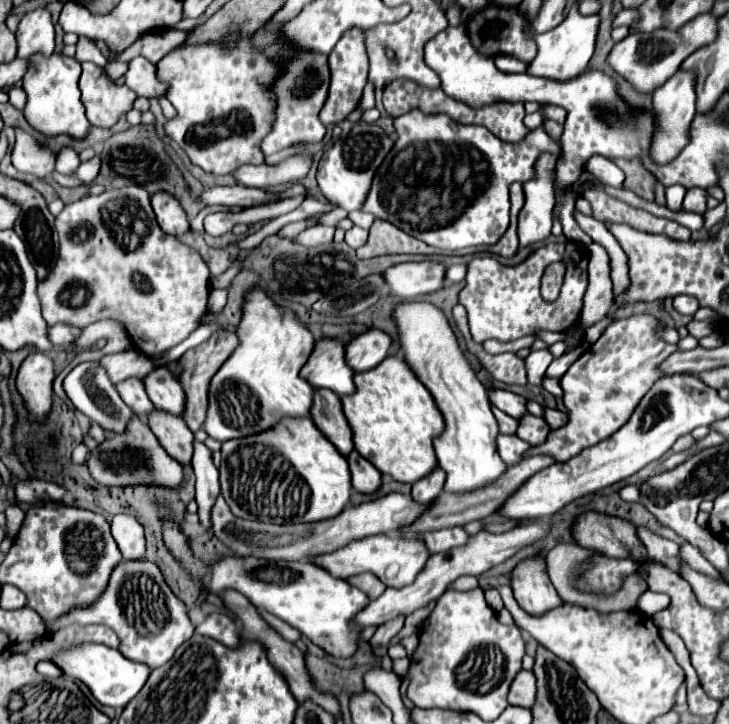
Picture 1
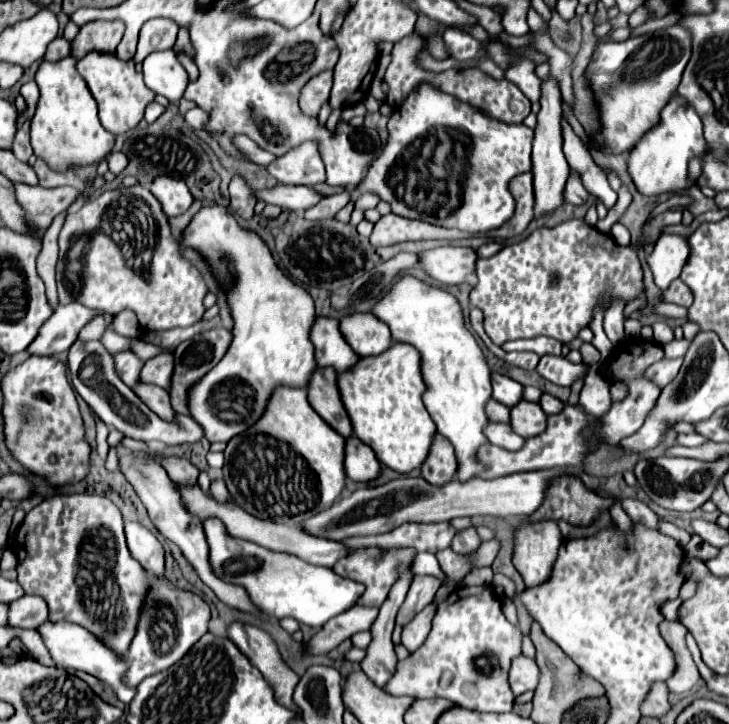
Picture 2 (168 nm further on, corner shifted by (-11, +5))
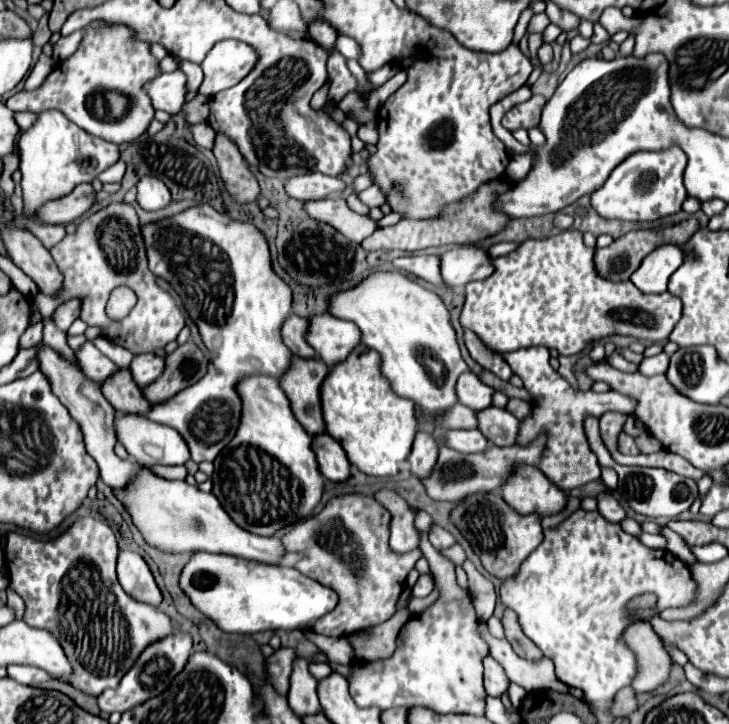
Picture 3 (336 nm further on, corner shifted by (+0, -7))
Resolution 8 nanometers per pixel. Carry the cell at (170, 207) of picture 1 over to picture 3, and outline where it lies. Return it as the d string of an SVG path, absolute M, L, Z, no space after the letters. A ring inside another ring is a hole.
M143 176L137 184L137 204L143 210L161 210L171 204L171 192L153 176Z

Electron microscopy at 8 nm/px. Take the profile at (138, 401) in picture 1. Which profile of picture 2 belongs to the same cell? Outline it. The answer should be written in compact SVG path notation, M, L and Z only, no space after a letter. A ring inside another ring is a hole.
M124 350L124 352L118 352L112 356L114 358L114 364L116 364L116 372L120 376L122 382L126 382L126 386L134 386L138 380L140 380L140 370L144 366L144 362L130 350Z

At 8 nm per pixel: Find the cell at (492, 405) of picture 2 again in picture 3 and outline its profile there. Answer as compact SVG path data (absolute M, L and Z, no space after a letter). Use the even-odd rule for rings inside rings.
M459 404L457 408L453 408L453 412L449 412L449 416L445 416L445 420L441 424L445 424L445 428L473 430L473 428L477 428L477 412Z

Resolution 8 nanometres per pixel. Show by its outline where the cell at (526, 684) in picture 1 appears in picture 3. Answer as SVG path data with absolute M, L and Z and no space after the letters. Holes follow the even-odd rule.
M491 656L485 658L485 690L493 698L501 698L503 694L509 692L511 680L505 674L505 668L493 660Z

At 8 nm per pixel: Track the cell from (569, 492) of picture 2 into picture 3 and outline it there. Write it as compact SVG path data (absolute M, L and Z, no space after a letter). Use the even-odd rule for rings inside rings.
M517 468L517 476L505 484L503 500L519 514L553 516L567 506L567 494L539 468Z

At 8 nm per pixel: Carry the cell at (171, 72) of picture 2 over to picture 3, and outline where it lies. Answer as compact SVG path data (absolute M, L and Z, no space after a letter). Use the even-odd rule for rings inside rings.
M179 70L171 74L159 74L157 78L149 80L143 90L151 98L155 110L177 114L185 104L185 74Z

